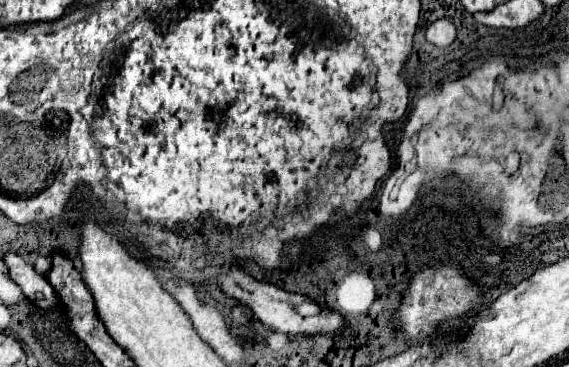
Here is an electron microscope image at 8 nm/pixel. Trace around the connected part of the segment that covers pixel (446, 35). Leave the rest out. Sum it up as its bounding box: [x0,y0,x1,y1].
[427,19,455,47]

